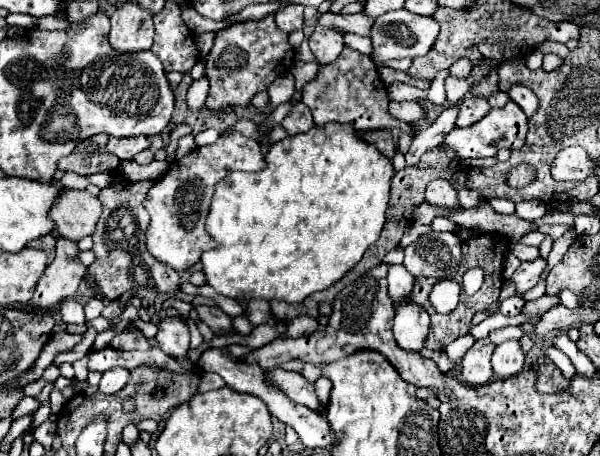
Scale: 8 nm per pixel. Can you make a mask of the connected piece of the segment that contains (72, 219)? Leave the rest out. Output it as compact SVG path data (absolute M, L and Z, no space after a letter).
M67 190L59 196L49 216L55 220L63 238L79 242L83 236L91 236L95 232L101 210L99 198L87 190Z

